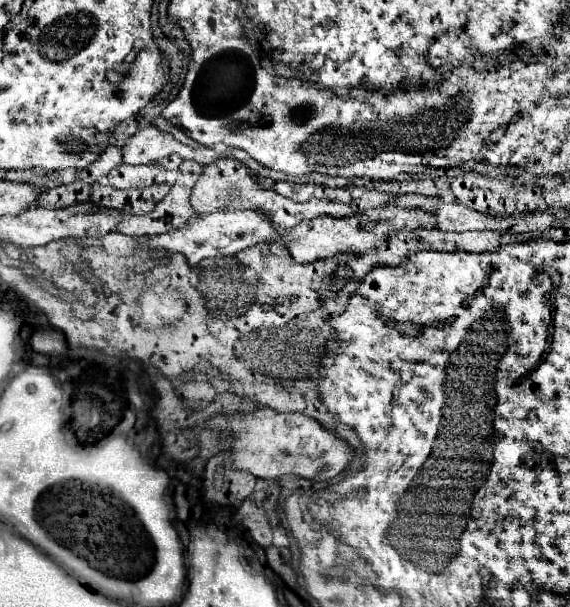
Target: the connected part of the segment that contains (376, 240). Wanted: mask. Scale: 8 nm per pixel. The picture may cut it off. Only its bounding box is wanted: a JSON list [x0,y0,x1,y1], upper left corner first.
[287,208,437,262]

